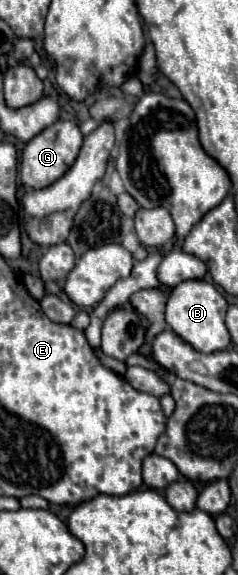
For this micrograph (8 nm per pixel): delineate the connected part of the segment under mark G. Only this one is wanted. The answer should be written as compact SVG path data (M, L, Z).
M56 121L48 129L40 131L22 149L20 179L23 186L27 189L44 189L44 187L52 185L74 163L80 147L82 147L82 133L78 129L78 125L72 123L72 121Z

